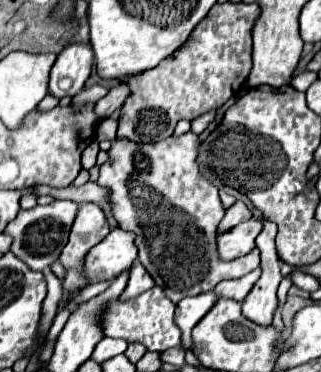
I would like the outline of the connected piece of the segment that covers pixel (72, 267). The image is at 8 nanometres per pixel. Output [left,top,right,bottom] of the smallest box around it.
[59,203,111,297]

